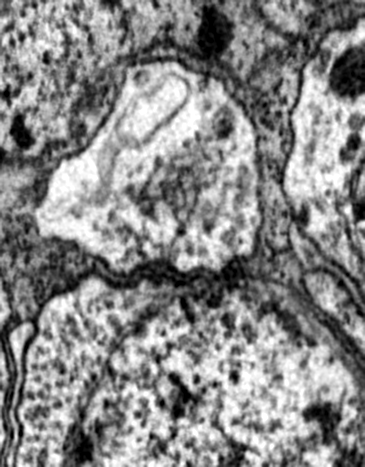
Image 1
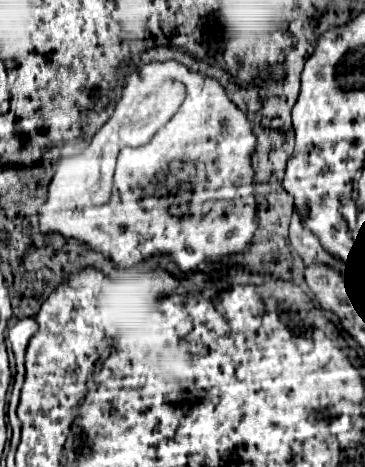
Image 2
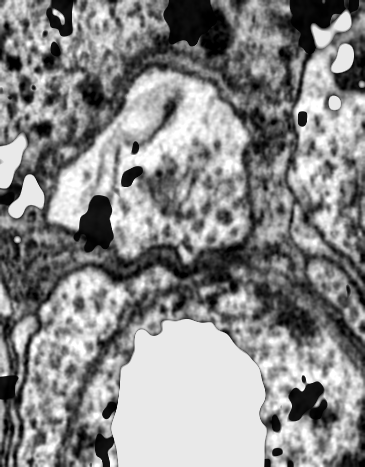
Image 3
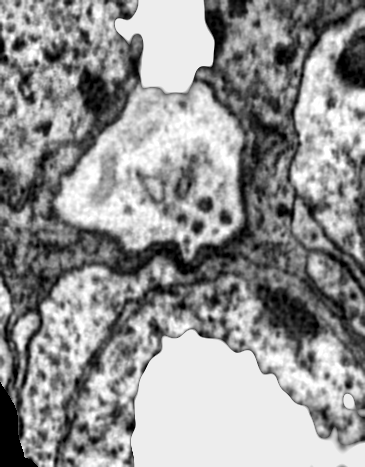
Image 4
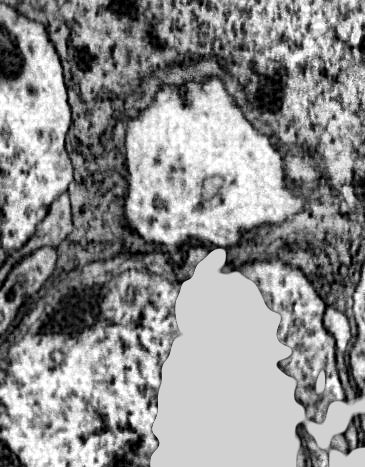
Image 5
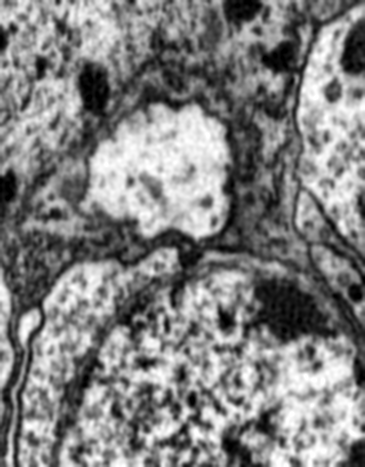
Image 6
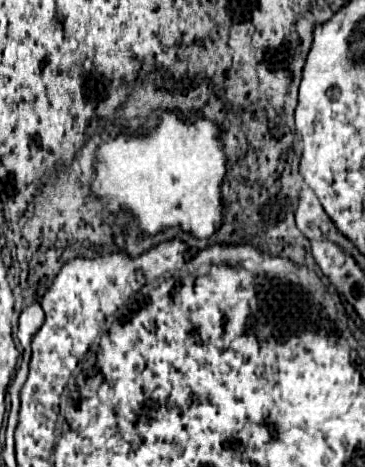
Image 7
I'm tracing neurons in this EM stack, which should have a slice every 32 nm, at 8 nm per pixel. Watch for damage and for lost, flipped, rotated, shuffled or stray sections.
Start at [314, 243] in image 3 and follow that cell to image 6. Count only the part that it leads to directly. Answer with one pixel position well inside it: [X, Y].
[311, 225]

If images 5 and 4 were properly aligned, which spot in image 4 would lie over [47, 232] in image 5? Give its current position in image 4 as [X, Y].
[317, 232]

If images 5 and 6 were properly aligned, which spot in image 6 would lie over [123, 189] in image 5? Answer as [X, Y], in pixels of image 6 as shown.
[241, 189]

